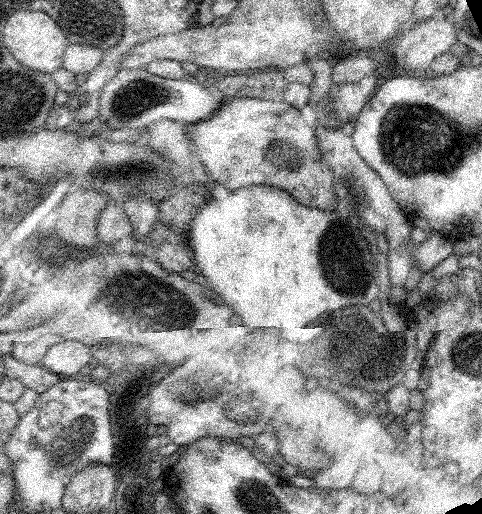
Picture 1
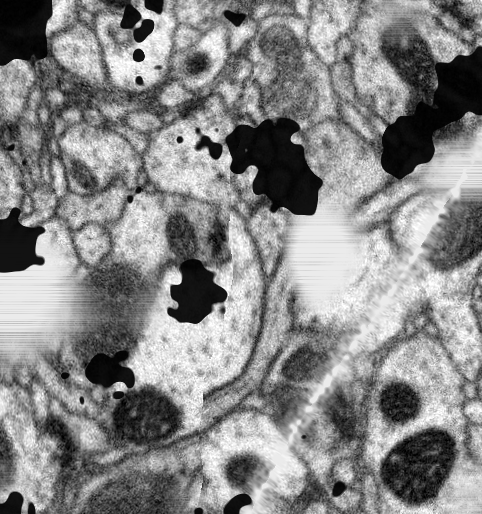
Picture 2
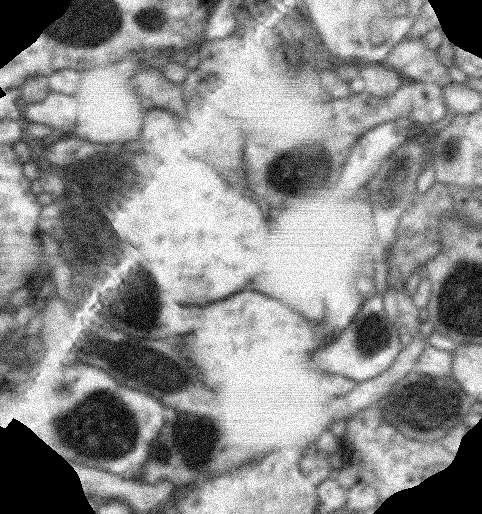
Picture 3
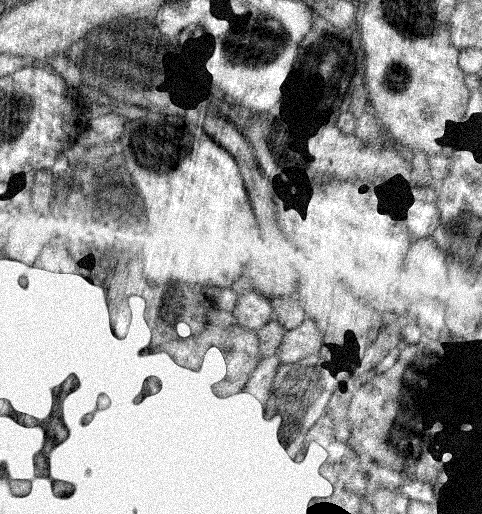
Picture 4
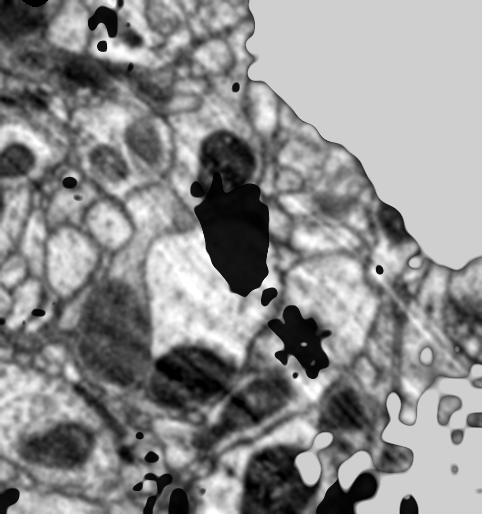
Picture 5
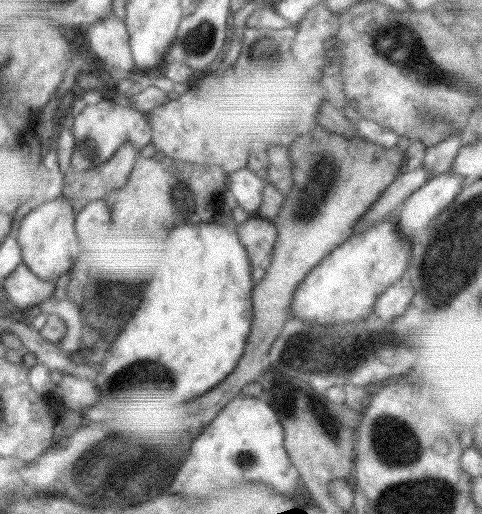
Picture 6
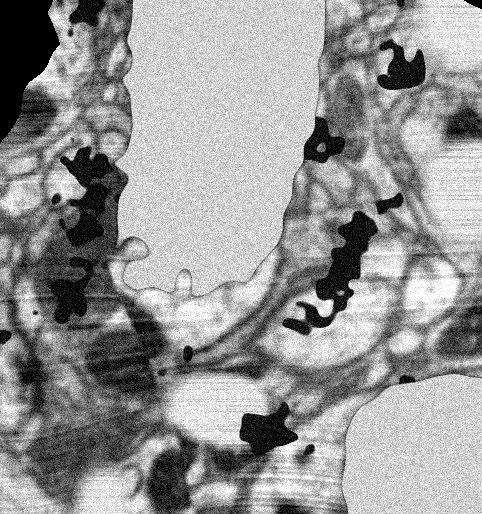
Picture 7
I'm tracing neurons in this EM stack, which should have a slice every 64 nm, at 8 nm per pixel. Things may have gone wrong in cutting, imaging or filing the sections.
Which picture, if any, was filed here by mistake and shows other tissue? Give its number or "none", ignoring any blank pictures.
none

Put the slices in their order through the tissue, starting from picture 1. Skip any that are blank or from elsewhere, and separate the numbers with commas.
1, 5, 3, 7, 4, 2, 6

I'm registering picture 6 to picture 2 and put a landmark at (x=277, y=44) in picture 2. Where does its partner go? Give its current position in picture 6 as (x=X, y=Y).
(x=267, y=57)

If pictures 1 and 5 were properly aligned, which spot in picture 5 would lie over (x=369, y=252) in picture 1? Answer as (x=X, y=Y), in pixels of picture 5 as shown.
(x=194, y=404)

